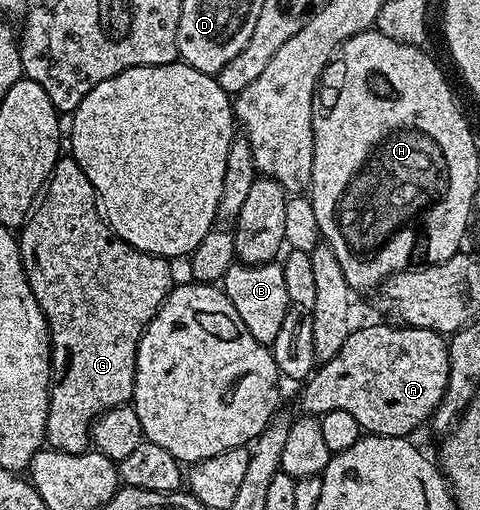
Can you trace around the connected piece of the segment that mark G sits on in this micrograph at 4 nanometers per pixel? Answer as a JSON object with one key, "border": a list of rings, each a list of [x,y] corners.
{"border":[[[70,154],[60,155],[59,160],[53,166],[47,183],[35,205],[31,210],[22,228],[18,229],[17,239],[19,253],[25,270],[25,278],[33,290],[33,298],[37,298],[37,306],[41,306],[41,314],[47,319],[47,334],[51,338],[51,391],[47,393],[47,421],[45,441],[48,449],[64,452],[65,454],[81,454],[92,447],[91,426],[101,414],[105,414],[110,408],[116,408],[131,400],[135,389],[135,363],[137,362],[137,346],[141,342],[141,334],[149,326],[151,319],[157,314],[157,310],[165,302],[165,298],[171,293],[173,279],[171,280],[171,268],[162,256],[145,254],[129,242],[125,242],[115,234],[103,218],[101,205],[96,197],[89,178],[85,178],[85,170],[74,160]]]}

